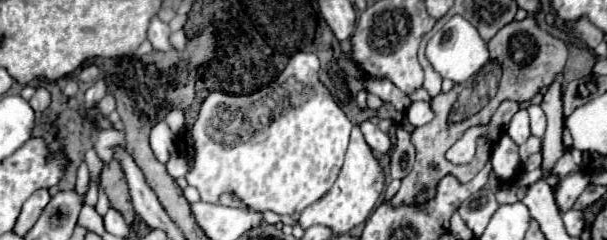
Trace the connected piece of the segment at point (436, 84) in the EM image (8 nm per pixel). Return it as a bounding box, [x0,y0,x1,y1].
[419,59,443,97]

